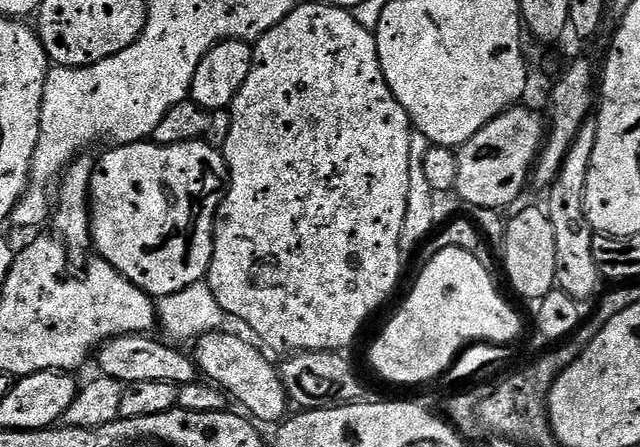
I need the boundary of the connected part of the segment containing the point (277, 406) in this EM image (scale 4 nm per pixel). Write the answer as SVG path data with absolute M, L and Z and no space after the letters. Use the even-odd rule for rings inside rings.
M224 332L205 333L195 342L194 360L197 370L211 384L225 390L229 398L235 404L237 401L241 405L237 406L259 424L279 424L289 412L290 400L277 366L274 363L272 365L246 338L239 337L236 333Z

